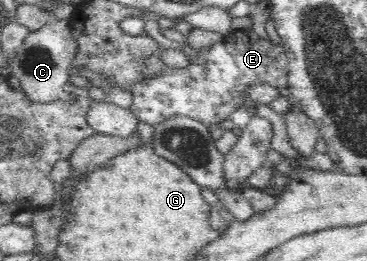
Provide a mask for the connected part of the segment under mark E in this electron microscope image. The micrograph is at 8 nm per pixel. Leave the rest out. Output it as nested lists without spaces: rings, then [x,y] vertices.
[[[241,29],[213,46],[195,50],[198,55],[188,58],[187,67],[167,67],[163,75],[133,85],[130,111],[135,118],[154,127],[169,117],[187,115],[211,128],[230,119],[232,113],[244,105],[241,97],[245,97],[249,85],[264,81],[278,89],[287,88],[288,63],[283,41],[278,45],[259,39],[252,29]]]

